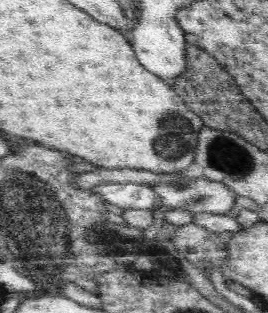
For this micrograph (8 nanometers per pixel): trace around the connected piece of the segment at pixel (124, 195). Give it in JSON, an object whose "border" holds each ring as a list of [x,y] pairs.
{"border":[[[97,184],[91,190],[101,195],[106,202],[115,204],[124,210],[147,209],[159,207],[159,197],[153,193],[151,187],[145,185],[127,184]]]}

